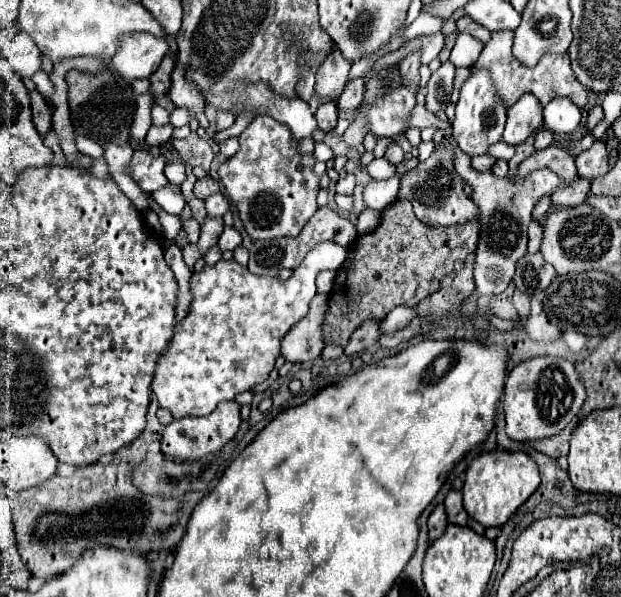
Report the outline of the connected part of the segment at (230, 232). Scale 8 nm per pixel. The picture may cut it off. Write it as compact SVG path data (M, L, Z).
M225 227L223 229L223 233L221 233L221 237L219 237L219 241L217 241L217 247L221 249L221 251L227 251L227 249L235 249L235 247L239 247L241 245L241 235L239 235L239 231L235 231L233 227Z

